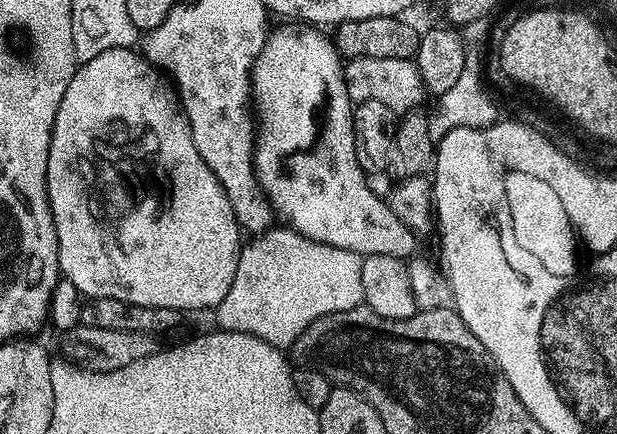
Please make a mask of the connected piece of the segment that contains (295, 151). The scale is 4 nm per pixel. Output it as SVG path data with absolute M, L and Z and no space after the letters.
M287 22L284 28L279 28L268 35L265 46L261 50L261 54L255 58L255 66L251 70L251 94L253 97L253 112L257 117L257 131L255 134L255 177L259 179L259 186L263 189L264 197L271 206L271 211L276 217L279 216L284 225L294 228L303 236L308 236L311 240L316 240L322 244L328 244L334 248L341 250L349 250L355 252L361 257L372 256L373 254L389 254L390 256L398 256L407 258L416 251L415 240L416 233L410 228L404 228L401 218L397 218L393 214L393 210L386 199L367 198L371 200L363 200L356 208L347 208L347 164L343 160L327 160L331 156L331 152L327 148L339 148L343 143L349 140L349 97L347 95L347 79L343 76L345 67L344 61L341 59L338 50L335 49L335 41L330 35L327 36L326 31L320 30L315 26L308 26L303 22Z

